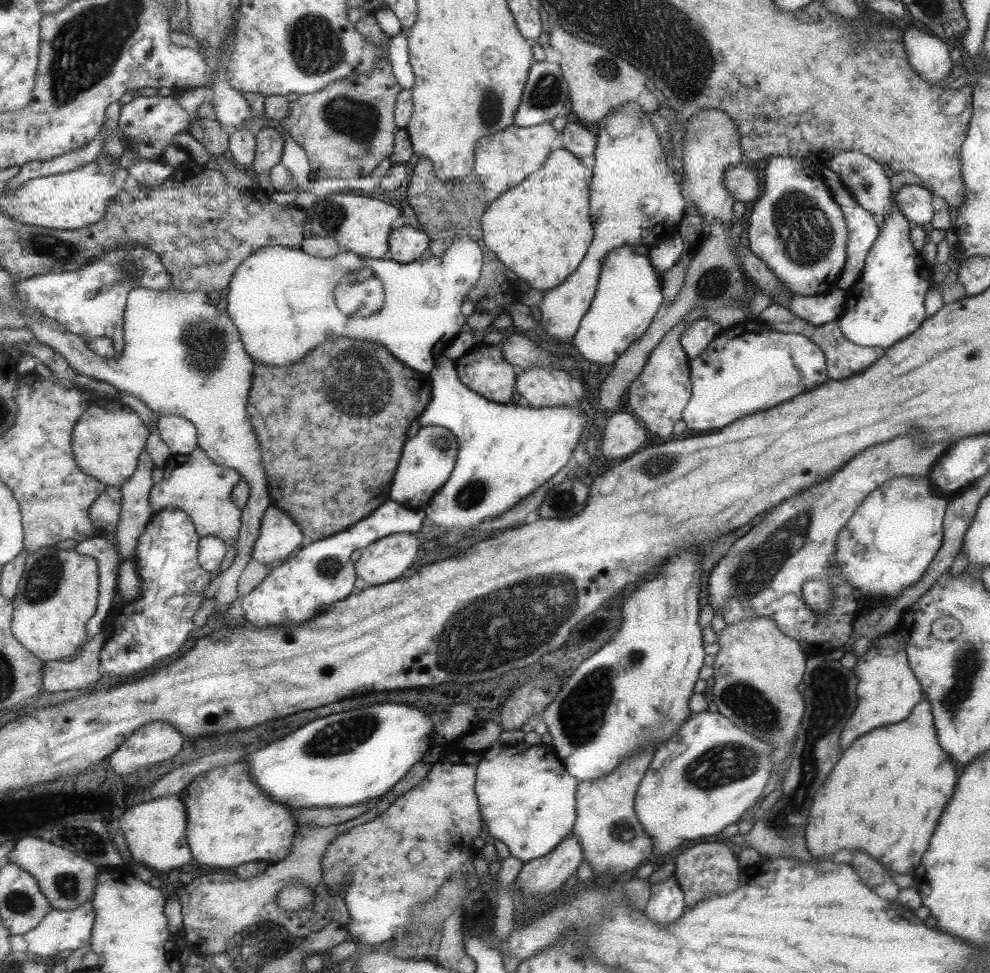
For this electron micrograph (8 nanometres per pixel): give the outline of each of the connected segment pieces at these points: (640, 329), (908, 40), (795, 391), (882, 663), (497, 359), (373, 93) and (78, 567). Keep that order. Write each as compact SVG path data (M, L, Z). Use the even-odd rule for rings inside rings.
M633 245L620 246L603 259L598 287L590 308L583 316L578 332L570 340L573 350L596 364L611 364L649 329L654 314L662 306L660 275L645 256L632 252Z
M907 28L903 34L903 46L907 46L907 58L911 58L911 66L919 70L928 83L940 83L950 74L952 61L949 60L947 46L939 37L927 36L917 28Z
M755 320L723 330L699 356L689 360L689 365L692 396L683 410L682 420L691 430L722 429L733 421L753 412L758 413L781 405L782 402L810 392L828 381L826 357L816 343L802 334L775 332L767 328L757 330Z
M897 631L871 639L869 650L856 659L852 670L858 678L858 704L842 730L841 751L849 748L853 740L867 734L869 730L906 720L914 706L925 698L922 686L906 658L906 641Z
M475 344L455 360L455 366L458 378L482 398L505 404L513 396L515 372L504 358L500 344Z
M377 59L370 74L339 78L318 92L299 95L288 104L287 112L280 120L280 128L305 151L308 165L311 166L311 180L331 178L335 174L339 174L339 178L363 178L370 175L379 161L392 153L394 134L398 129L394 122L394 109L399 93L401 88L393 74L389 74L388 60Z
M45 546L28 555L23 578L12 601L15 607L12 630L23 646L45 663L75 658L87 643L89 621L98 611L98 560L79 555L75 549Z

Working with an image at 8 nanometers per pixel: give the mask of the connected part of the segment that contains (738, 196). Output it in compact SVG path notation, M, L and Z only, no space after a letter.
M733 163L724 174L725 188L739 202L757 199L759 184L753 168L745 167L743 163Z

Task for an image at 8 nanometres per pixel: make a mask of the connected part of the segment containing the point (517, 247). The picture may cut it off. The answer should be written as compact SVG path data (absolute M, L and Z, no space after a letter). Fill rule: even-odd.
M559 147L559 150L553 149L550 152L541 168L519 182L519 186L513 186L511 190L496 198L495 202L487 204L481 216L485 246L505 264L505 268L509 268L513 274L525 280L531 289L546 292L563 284L578 269L579 262L586 256L586 250L594 236L587 204L590 194L589 180L592 180L592 175L589 168L579 164L576 155Z

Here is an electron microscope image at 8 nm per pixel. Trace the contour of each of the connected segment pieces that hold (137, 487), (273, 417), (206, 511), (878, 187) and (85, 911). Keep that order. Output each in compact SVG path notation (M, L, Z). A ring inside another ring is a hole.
M147 451L138 456L138 466L129 481L121 486L124 501L121 522L113 538L118 540L119 554L123 559L131 558L134 562L134 550L151 518L153 510L149 510L147 494L151 490L151 468L153 462Z
M350 335L340 336L333 342L324 340L294 364L270 367L253 363L246 413L260 444L270 504L290 515L302 529L301 547L341 532L370 516L389 499L390 482L408 429L430 402L427 374L413 372L376 342L353 340Z
M199 447L189 454L170 454L159 471L151 506L155 512L164 507L179 508L190 515L199 538L215 537L228 545L235 545L241 529L242 511L232 501L231 493L240 478L238 471L220 467Z
M843 152L829 158L826 167L838 175L863 210L869 210L883 220L883 216L894 208L889 178L881 164L872 158L857 152Z
M93 902L77 910L53 909L41 924L24 935L28 953L37 956L59 956L65 950L89 946L96 923Z

